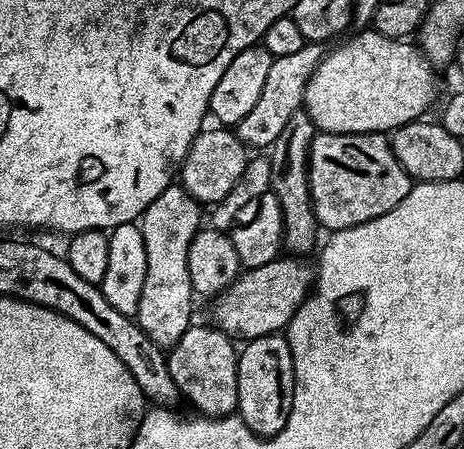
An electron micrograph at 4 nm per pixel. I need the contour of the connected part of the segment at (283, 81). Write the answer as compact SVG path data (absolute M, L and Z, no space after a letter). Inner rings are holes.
M305 42L304 47L298 49L298 53L290 53L286 57L272 60L270 74L266 76L262 93L258 102L254 104L254 109L250 109L250 113L246 113L242 121L234 124L236 136L242 140L245 147L268 149L274 141L278 141L282 129L290 122L290 117L294 117L294 113L303 108L304 86L308 84L312 70L320 64L325 54L325 48L321 44Z

